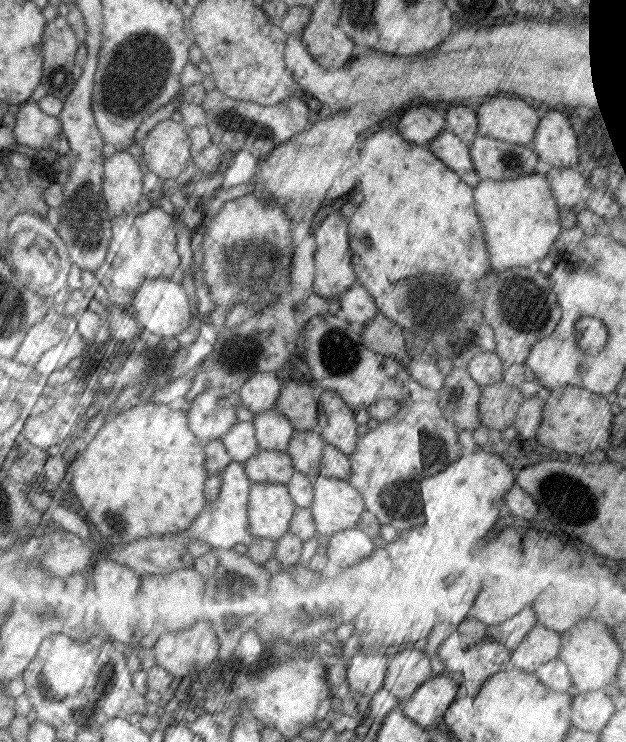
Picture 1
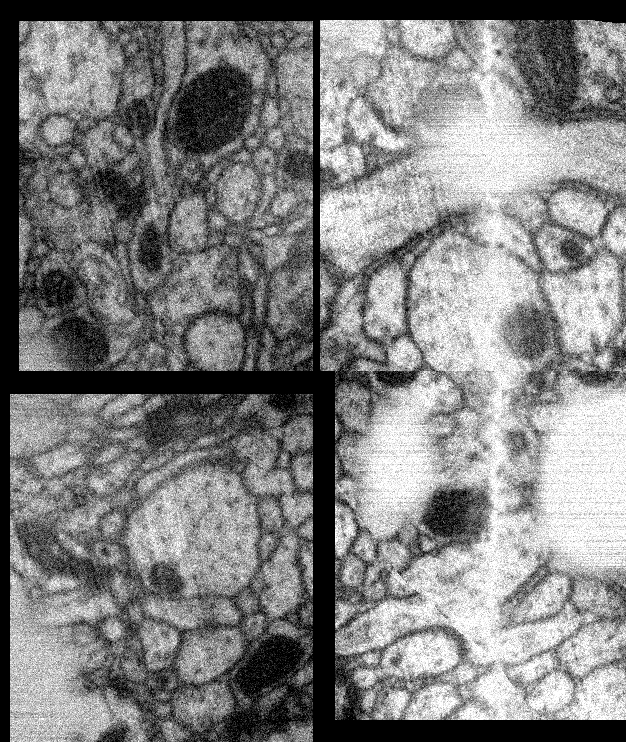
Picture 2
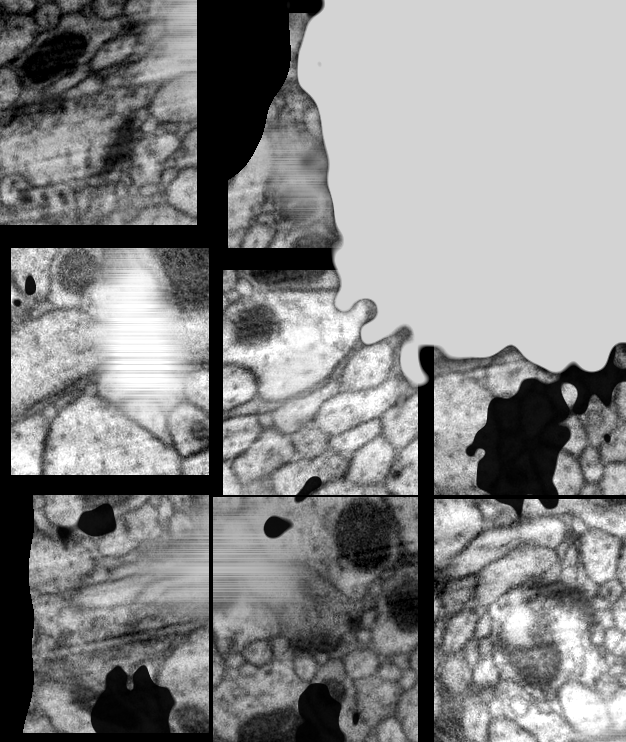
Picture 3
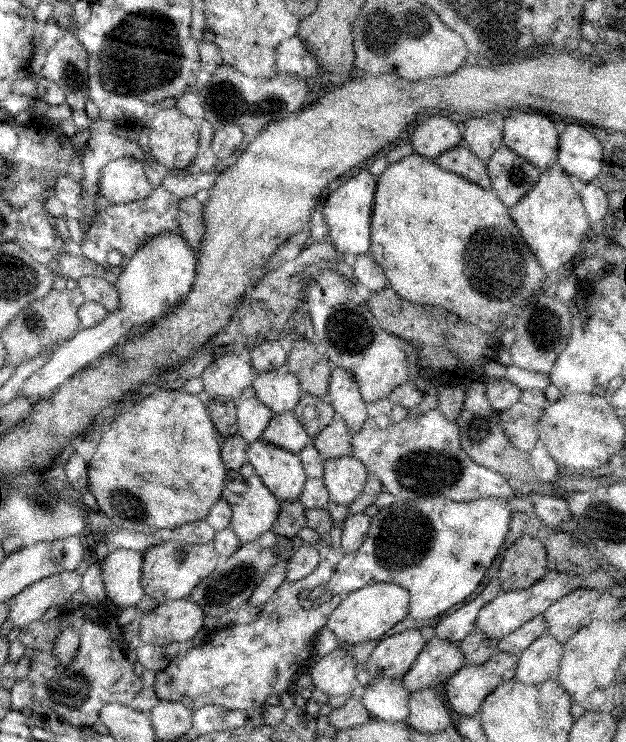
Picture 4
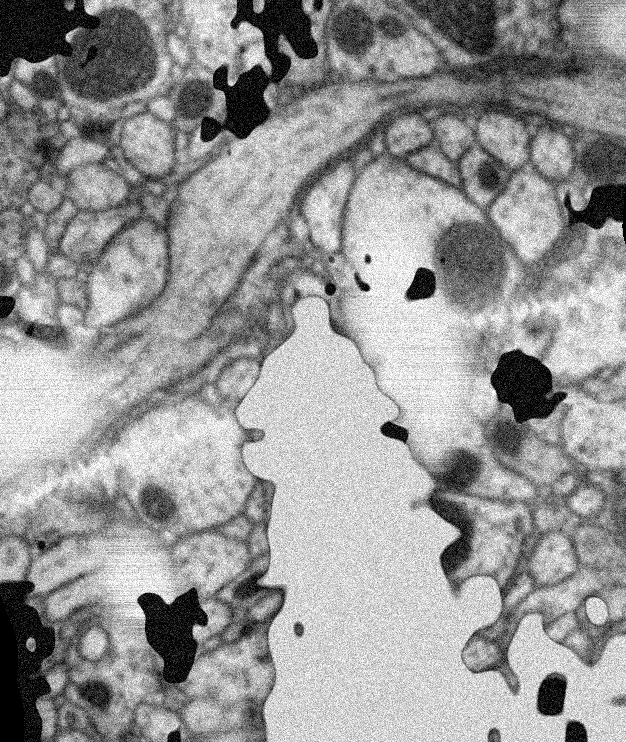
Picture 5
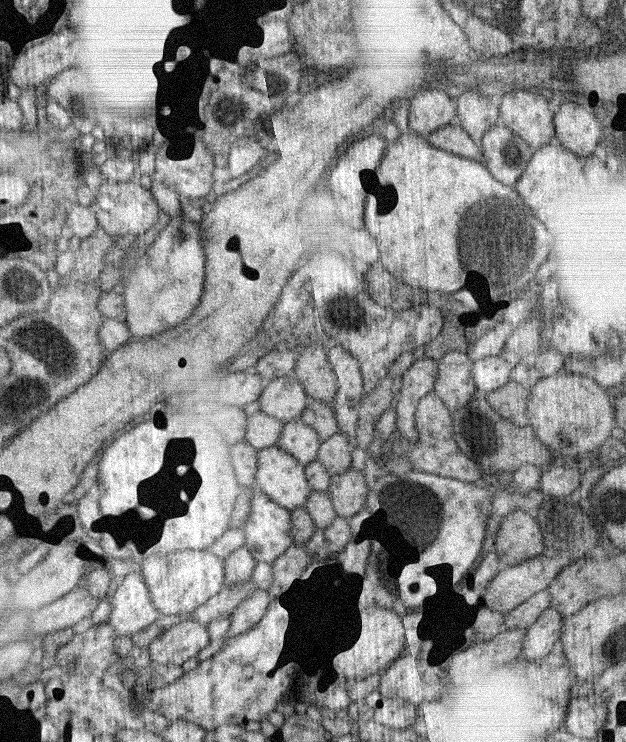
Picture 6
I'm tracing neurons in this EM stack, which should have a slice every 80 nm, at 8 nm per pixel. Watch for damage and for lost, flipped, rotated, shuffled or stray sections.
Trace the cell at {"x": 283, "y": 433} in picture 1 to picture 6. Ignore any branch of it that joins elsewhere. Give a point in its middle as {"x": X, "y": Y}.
{"x": 284, "y": 398}

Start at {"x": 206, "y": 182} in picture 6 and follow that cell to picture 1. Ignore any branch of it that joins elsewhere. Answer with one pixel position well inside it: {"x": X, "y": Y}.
{"x": 167, "y": 151}

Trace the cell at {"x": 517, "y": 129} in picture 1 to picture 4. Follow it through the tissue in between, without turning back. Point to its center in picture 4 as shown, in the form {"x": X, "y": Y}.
{"x": 533, "y": 137}

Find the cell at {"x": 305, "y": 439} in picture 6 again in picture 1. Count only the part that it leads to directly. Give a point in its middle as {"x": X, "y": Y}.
{"x": 267, "y": 467}

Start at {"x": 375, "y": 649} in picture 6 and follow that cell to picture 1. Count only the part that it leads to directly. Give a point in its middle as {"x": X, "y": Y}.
{"x": 408, "y": 614}

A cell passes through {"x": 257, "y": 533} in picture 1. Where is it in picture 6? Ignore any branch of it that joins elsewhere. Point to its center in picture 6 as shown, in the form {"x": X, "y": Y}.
{"x": 283, "y": 479}

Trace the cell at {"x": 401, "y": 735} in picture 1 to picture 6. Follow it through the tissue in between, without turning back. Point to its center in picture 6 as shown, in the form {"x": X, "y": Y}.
{"x": 394, "y": 713}

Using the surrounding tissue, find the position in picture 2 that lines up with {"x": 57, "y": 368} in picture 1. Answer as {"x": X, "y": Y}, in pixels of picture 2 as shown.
{"x": 118, "y": 418}

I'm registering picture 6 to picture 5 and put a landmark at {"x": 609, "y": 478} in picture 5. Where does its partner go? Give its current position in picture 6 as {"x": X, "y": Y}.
{"x": 576, "y": 461}

